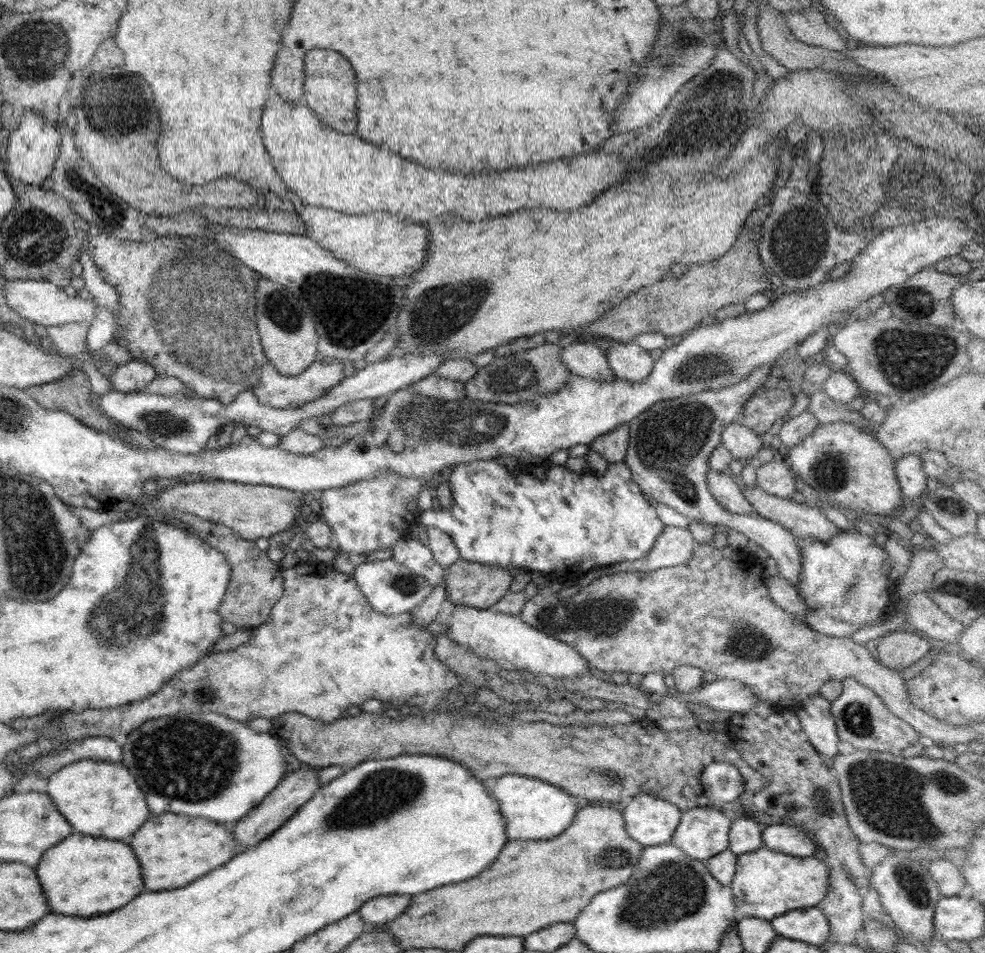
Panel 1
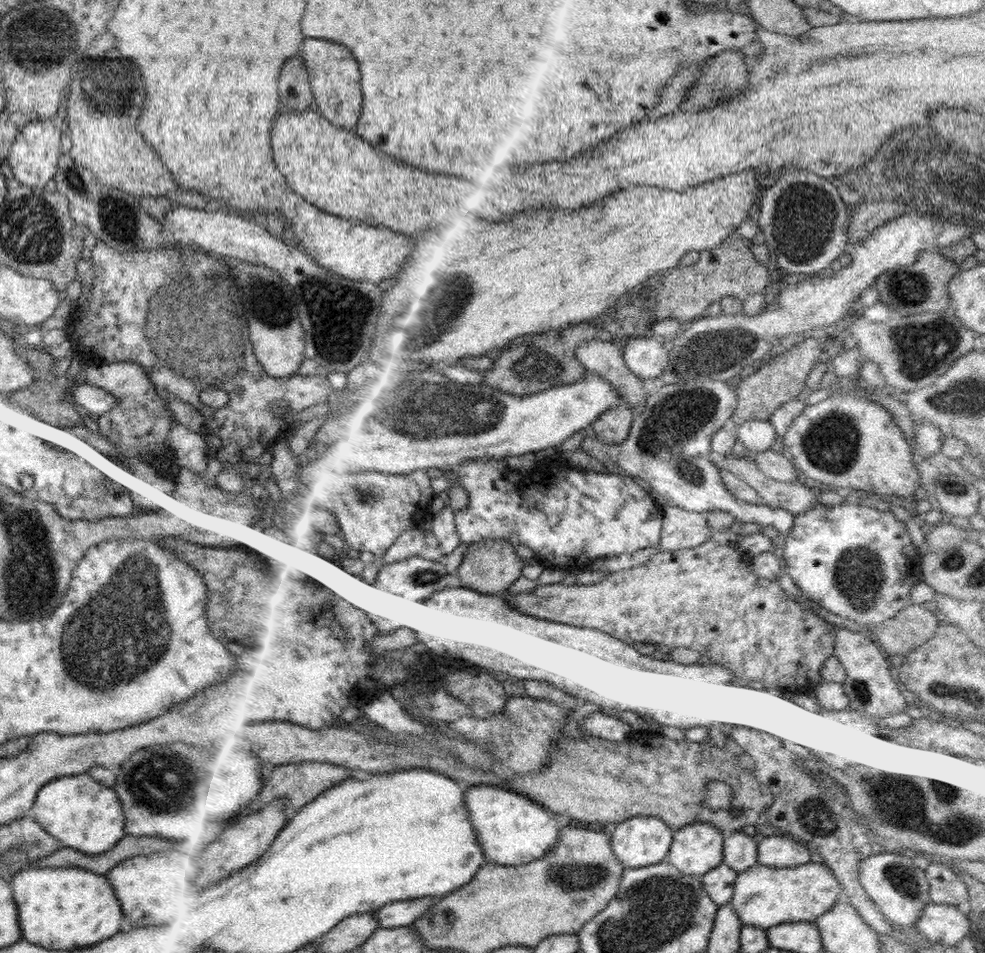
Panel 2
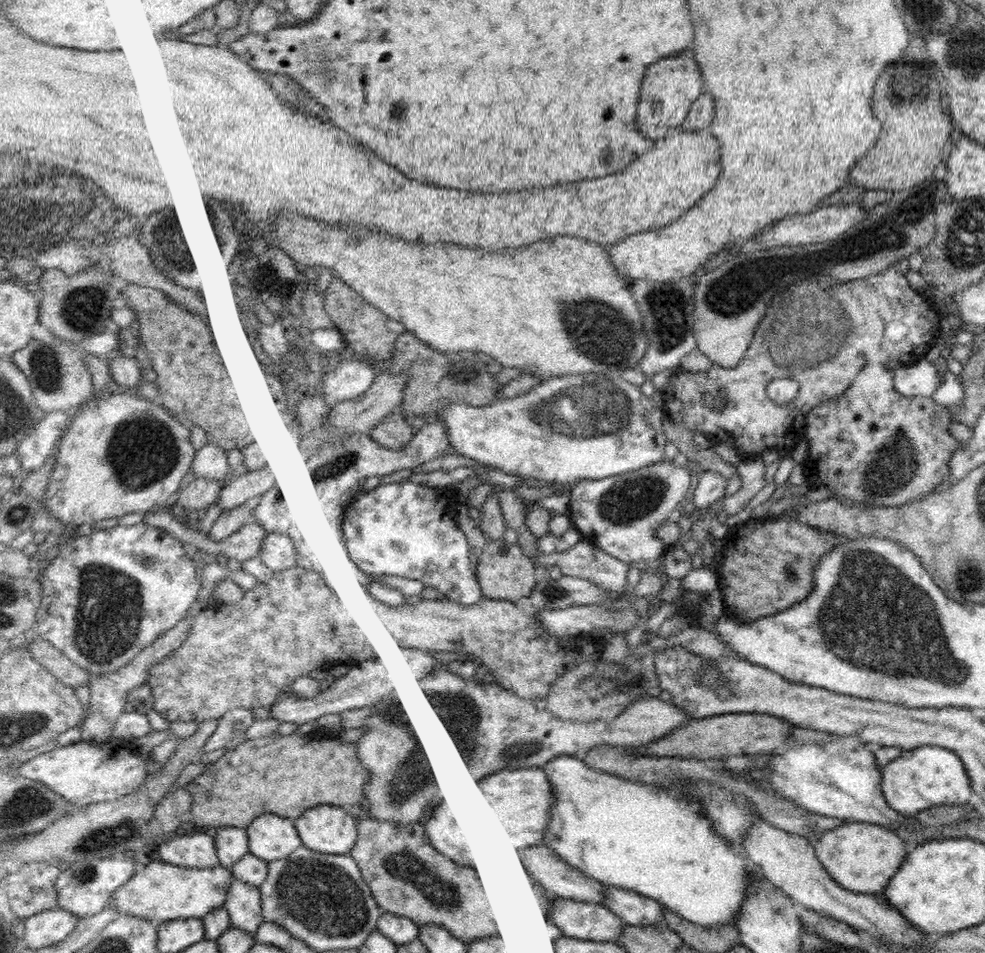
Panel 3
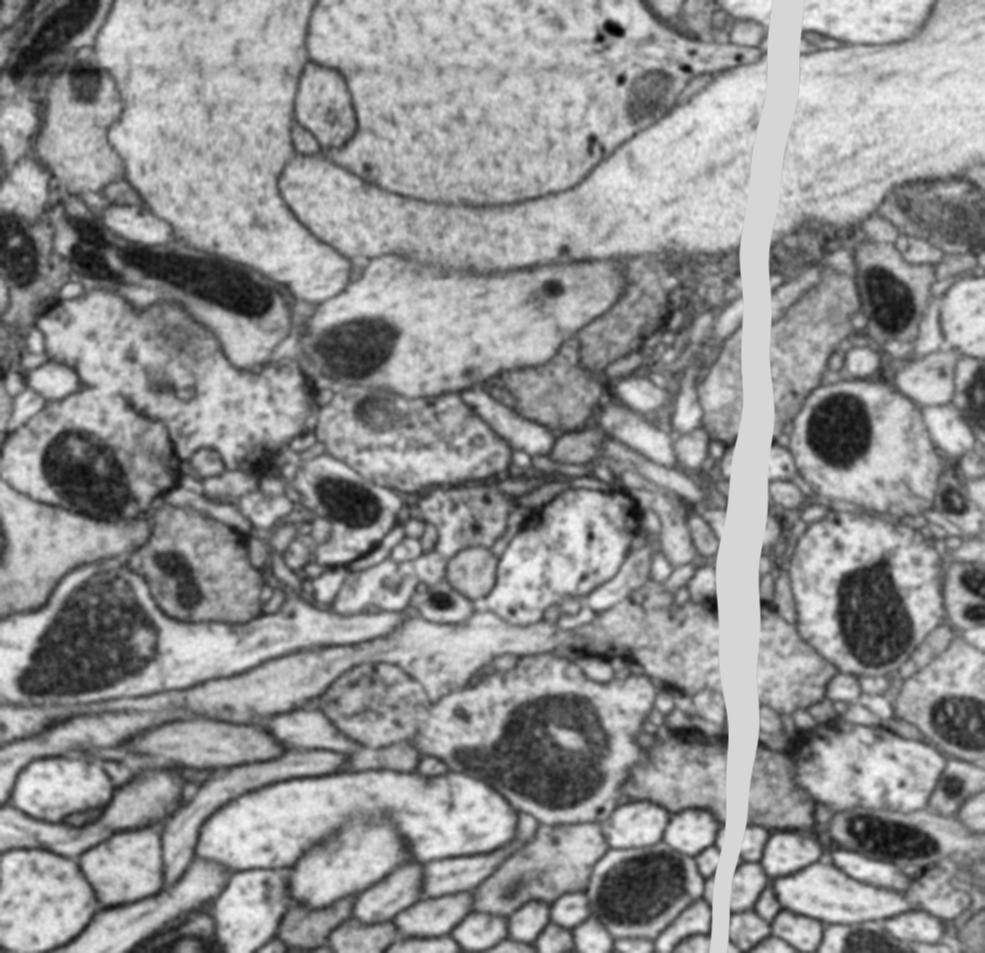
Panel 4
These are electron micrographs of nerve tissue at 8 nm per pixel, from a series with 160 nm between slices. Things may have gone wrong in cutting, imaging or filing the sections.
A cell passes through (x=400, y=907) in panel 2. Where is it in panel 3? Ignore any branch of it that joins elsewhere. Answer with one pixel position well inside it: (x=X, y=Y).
(x=565, y=882)

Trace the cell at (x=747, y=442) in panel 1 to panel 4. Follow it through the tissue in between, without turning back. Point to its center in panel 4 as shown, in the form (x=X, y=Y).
(x=775, y=463)

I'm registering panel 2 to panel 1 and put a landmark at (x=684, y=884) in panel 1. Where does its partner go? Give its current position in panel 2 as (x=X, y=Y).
(x=677, y=903)

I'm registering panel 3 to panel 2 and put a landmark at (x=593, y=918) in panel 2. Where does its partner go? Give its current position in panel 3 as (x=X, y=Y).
(x=370, y=903)

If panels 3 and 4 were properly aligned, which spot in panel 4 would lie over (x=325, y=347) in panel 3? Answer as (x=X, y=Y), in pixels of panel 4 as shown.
(x=658, y=352)

